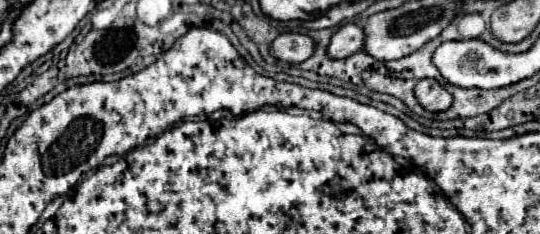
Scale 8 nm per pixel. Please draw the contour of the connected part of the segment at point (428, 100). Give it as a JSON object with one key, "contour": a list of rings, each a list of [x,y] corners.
{"contour":[[[423,78],[421,84],[415,86],[415,98],[419,100],[423,108],[433,110],[433,112],[447,110],[453,102],[453,96],[433,78]]]}

